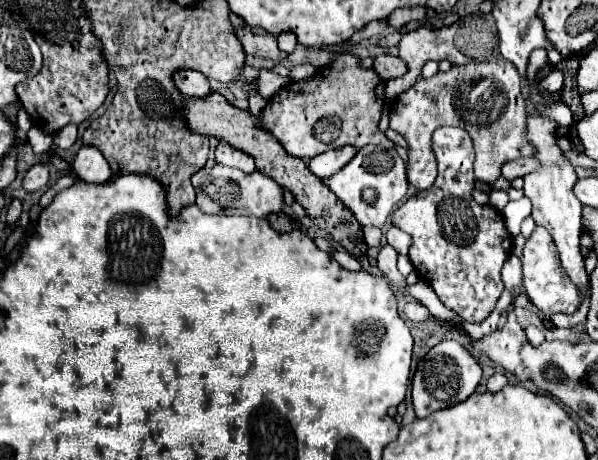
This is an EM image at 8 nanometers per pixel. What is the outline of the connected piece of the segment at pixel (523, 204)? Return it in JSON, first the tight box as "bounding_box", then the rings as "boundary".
{"bounding_box":[501,198,531,236],"boundary":[[[521,198],[517,202],[509,202],[501,212],[505,216],[505,228],[511,236],[517,236],[521,222],[531,214],[531,204],[527,198]]]}

